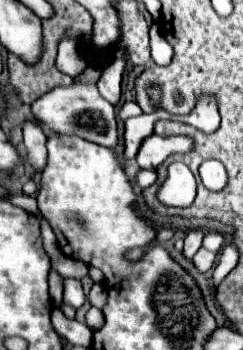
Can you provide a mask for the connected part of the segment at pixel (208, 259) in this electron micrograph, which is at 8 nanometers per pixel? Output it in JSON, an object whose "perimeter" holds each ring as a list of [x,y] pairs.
{"perimeter":[[[200,249],[196,255],[194,255],[194,265],[198,267],[198,271],[202,271],[202,273],[206,273],[206,271],[210,271],[212,267],[214,267],[214,263],[216,263],[216,253],[212,253],[212,251],[208,251],[208,249]]]}

